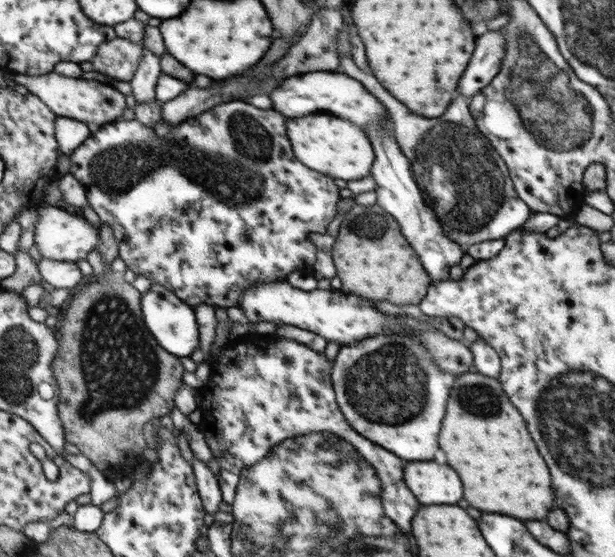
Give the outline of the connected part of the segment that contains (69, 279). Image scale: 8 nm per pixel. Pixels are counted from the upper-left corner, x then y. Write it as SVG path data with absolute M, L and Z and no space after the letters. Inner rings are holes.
M42 258L37 264L44 281L49 282L57 289L74 290L86 278L80 273L77 262L57 262Z

